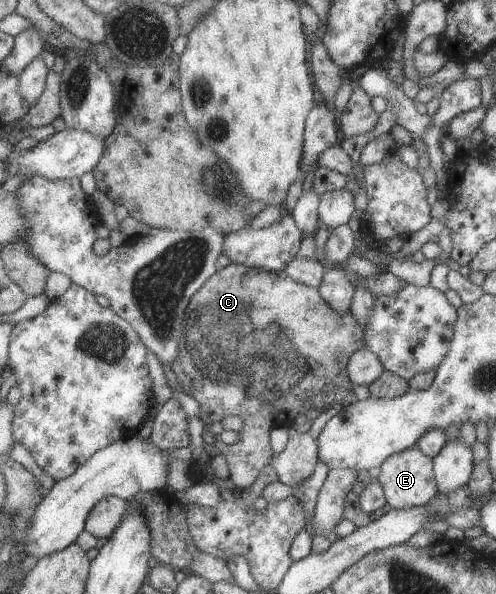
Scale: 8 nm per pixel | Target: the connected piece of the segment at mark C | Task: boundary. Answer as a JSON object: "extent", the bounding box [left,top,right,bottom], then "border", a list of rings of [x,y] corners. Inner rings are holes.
{"extent":[170,264,365,490],"border":[[[228,264],[220,271],[213,272],[205,283],[191,296],[187,307],[185,307],[185,313],[183,318],[183,327],[181,330],[181,338],[178,343],[179,353],[178,357],[170,363],[170,369],[176,375],[177,382],[182,387],[182,391],[193,397],[199,404],[200,414],[199,418],[204,424],[212,424],[219,422],[222,418],[228,415],[237,415],[243,421],[243,426],[239,431],[240,438],[237,443],[229,445],[227,453],[220,453],[226,461],[230,479],[235,485],[235,488],[243,490],[249,485],[253,485],[253,481],[257,479],[259,471],[269,465],[271,456],[274,454],[271,452],[269,446],[268,433],[274,427],[291,425],[293,418],[299,414],[316,414],[321,413],[325,409],[339,409],[356,399],[350,390],[350,381],[346,372],[346,365],[348,357],[359,348],[365,347],[362,327],[355,321],[355,318],[347,312],[345,315],[339,315],[334,312],[327,303],[321,299],[317,288],[299,283],[289,276],[285,275],[284,271],[278,272],[266,272],[263,270],[256,270],[253,268],[245,267],[239,264]]]}

